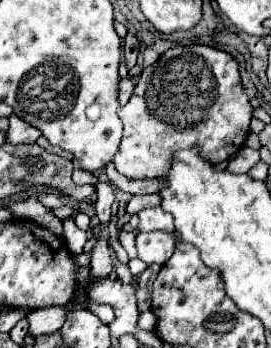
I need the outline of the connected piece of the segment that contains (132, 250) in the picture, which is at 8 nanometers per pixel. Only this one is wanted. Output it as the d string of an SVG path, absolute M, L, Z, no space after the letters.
M123 230L121 236L119 236L119 242L121 242L121 246L127 250L129 258L135 258L135 256L137 256L137 248L135 248L135 232Z

